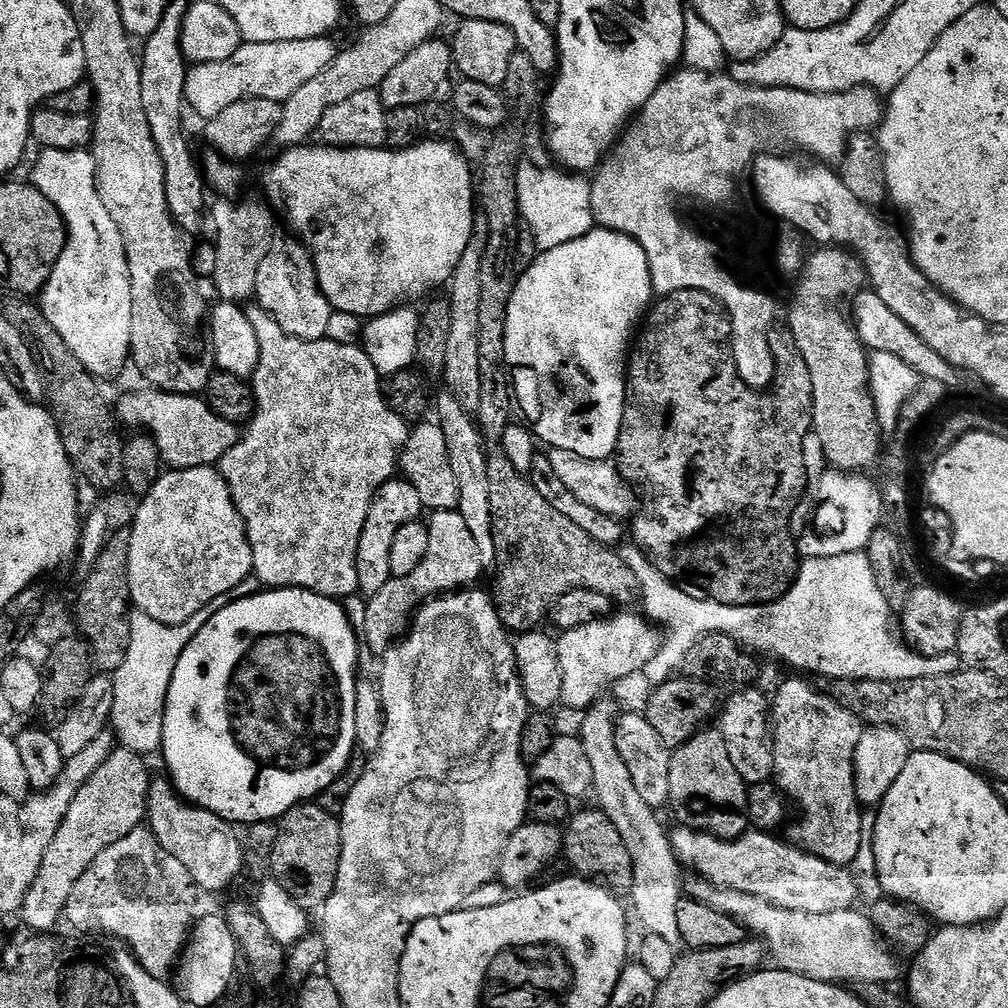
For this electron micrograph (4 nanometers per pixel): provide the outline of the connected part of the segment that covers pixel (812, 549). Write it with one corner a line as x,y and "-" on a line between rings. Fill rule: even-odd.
815,436
803,440
803,458
806,459
808,484
799,509
812,512
801,536
799,533
797,537
797,552
808,559
865,551
870,538
881,527
880,518
884,516
884,497
879,485
876,486
863,473
847,473
830,467
822,450
822,440
-
844,488
852,488
852,496
845,500

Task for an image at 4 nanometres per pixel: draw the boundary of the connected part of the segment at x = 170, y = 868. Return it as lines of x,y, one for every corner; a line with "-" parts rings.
141,826
126,834
126,838
118,838
114,846
106,846
106,850
102,850
102,854
90,862
86,874
74,882
66,920
84,932
105,932
108,936
117,936
131,949
146,971
154,978
167,981
179,965
184,946
198,919
196,895
198,889
194,878
190,878
190,870
186,870
186,866
182,866
182,862
178,862
178,858
174,858
174,854
170,854
162,842
158,842
151,828

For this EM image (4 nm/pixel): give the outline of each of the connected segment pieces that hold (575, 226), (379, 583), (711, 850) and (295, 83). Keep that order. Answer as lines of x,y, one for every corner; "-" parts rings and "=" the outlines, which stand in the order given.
524,162
518,170
520,214
523,223
531,229
540,252
574,242
574,238
582,238
594,227
591,183
583,175
552,168
539,168
536,164
=
390,479
377,490
358,544
358,580
360,592
365,597
369,598
380,592
386,582
393,577
390,570
391,543
402,526
417,521
421,517
420,512
424,511
425,506
418,498
418,490
414,490
414,486
406,479
=
676,826
676,829
671,829
670,835
672,837
672,848
676,851
676,859
680,861
681,865
693,868
697,877
710,881
711,884
715,884
717,888
729,888
730,890
738,890
739,892
745,892
746,894
754,894
758,898
766,898
766,902
770,902
776,906
782,906
783,908
789,908
790,910
802,910
803,912
809,912
810,914
834,914
838,910
846,910
847,908
855,909
857,907
856,899
860,896
860,888
856,885
856,880
851,876
847,867
831,864
830,862
823,860
822,858
810,854
809,852
803,852
800,848
797,848
795,844
789,842
787,839
781,838
779,835
769,834
767,832
758,832
755,830
749,830
744,833
743,836
739,836
736,840
723,840
717,836
711,836
705,832
695,832
692,828
686,828
683,826
=
328,36
302,38
298,42
262,42
261,44
241,43
240,49
232,59
222,62
206,62
188,69
185,80
184,99
187,107
205,121
213,120
226,106
246,96
270,96
287,98
294,94
306,82
322,74
336,60
338,45

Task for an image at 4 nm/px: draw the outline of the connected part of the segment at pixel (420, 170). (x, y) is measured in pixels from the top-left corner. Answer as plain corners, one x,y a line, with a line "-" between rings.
425,139
413,148
308,148
309,146
297,146
285,148
279,154
280,157
264,172
264,192
268,195
267,203
277,213
288,219
290,227
296,231
295,239
303,244
312,253
312,266
315,271
320,288
326,294
326,298
332,303
337,312
356,315
361,318
380,316
383,312
391,312
393,308
411,305
412,300
423,301
431,288
440,288
451,281
456,273
458,262
462,254
466,254
466,246
470,246
470,238
476,233
478,223
478,188
474,183
474,168
468,165
468,160
455,148
448,144
447,139

